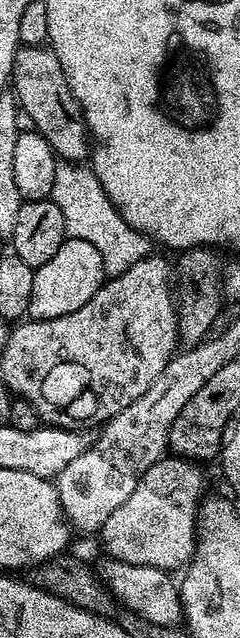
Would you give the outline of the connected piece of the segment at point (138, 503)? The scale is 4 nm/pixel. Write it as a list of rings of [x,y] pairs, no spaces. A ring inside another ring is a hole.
[[[175,456],[161,457],[138,480],[138,488],[122,504],[122,508],[114,508],[104,525],[98,531],[98,538],[104,541],[103,553],[109,558],[117,558],[126,564],[142,564],[153,566],[159,570],[176,572],[176,569],[187,567],[196,553],[196,510],[205,497],[204,474],[197,463],[187,458]]]

